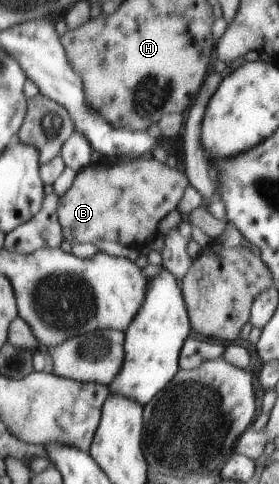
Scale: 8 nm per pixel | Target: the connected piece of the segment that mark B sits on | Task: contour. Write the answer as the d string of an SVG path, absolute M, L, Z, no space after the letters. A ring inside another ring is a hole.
M135 158L129 162L108 165L91 163L77 173L72 187L59 197L57 215L64 240L72 246L80 243L98 244L100 241L117 242L131 247L144 247L159 233L158 225L164 217L178 207L189 182L186 175L176 168L168 167L154 158Z

